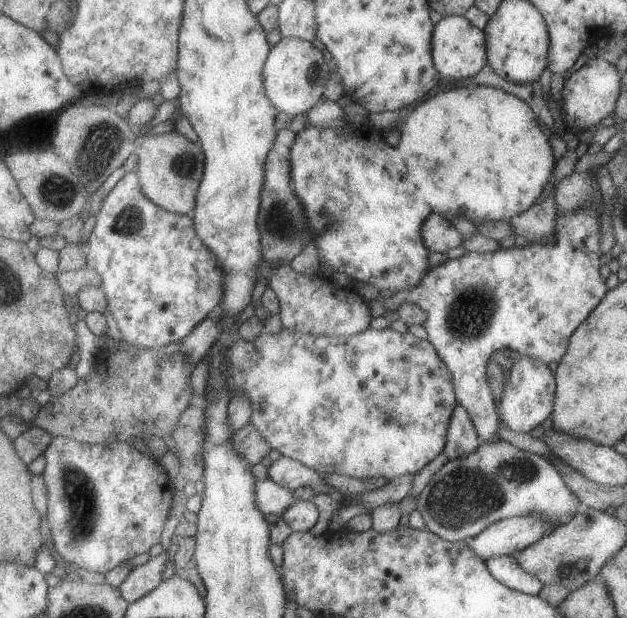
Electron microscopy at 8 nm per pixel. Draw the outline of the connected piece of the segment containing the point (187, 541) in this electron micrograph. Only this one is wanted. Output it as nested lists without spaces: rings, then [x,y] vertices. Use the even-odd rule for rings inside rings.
[[[175,535],[172,541],[177,544],[177,550],[173,558],[175,573],[183,576],[183,579],[192,581],[197,589],[200,589],[201,595],[206,598],[208,596],[207,584],[202,578],[196,562],[197,538],[195,536],[183,537]]]

